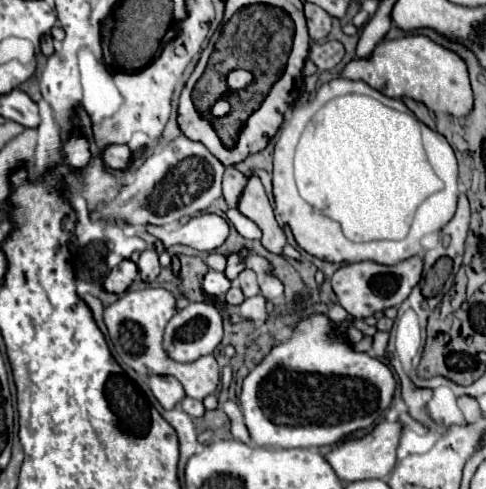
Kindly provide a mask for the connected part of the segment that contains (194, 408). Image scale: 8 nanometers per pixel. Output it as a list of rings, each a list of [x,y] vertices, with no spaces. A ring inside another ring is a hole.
[[[185,397],[179,405],[181,405],[181,409],[183,409],[187,415],[191,415],[193,419],[195,419],[195,417],[201,417],[201,415],[205,413],[203,403],[197,401],[197,399],[189,399],[189,397]]]

